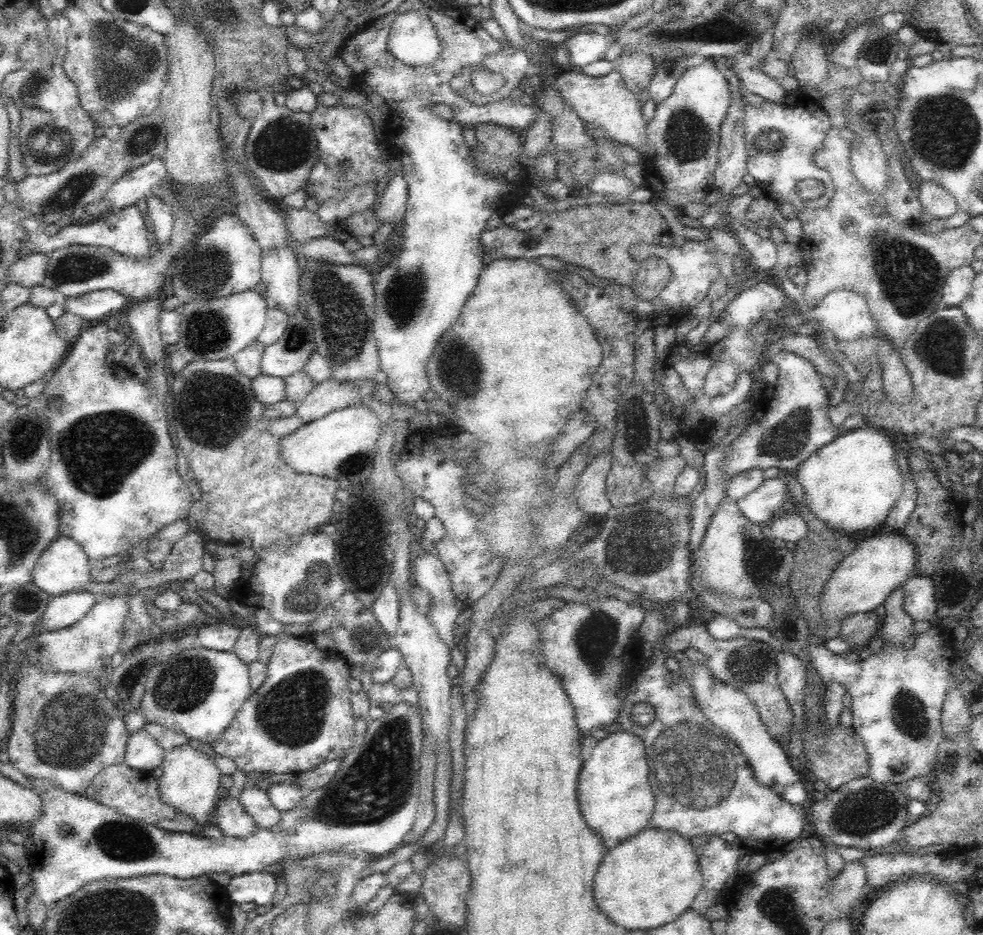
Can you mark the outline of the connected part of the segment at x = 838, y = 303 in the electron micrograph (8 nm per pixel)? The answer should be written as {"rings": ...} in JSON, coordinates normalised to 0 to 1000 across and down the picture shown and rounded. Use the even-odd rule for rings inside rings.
{"rings":[[[860,308],[843,312],[832,327],[809,340],[819,344],[830,342],[854,366],[879,366],[892,359],[891,345],[886,339],[882,320]]]}

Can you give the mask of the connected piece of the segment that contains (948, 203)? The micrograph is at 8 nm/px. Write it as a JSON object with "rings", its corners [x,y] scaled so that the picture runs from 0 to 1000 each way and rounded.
{"rings":[[[937,194],[932,204],[942,234],[964,234],[974,227],[974,217],[959,199],[951,195]]]}

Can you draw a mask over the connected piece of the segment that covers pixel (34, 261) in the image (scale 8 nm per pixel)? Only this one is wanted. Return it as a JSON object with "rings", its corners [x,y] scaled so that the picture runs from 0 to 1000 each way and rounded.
{"rings":[[[30,272],[17,278],[6,292],[6,297],[12,303],[33,308],[44,302],[48,286],[47,272]]]}

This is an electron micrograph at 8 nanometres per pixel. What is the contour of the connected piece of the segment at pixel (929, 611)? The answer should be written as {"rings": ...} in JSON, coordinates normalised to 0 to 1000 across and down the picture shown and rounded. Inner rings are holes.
{"rings":[[[929,614],[921,622],[919,650],[930,664],[948,665],[953,662],[950,620]]]}

